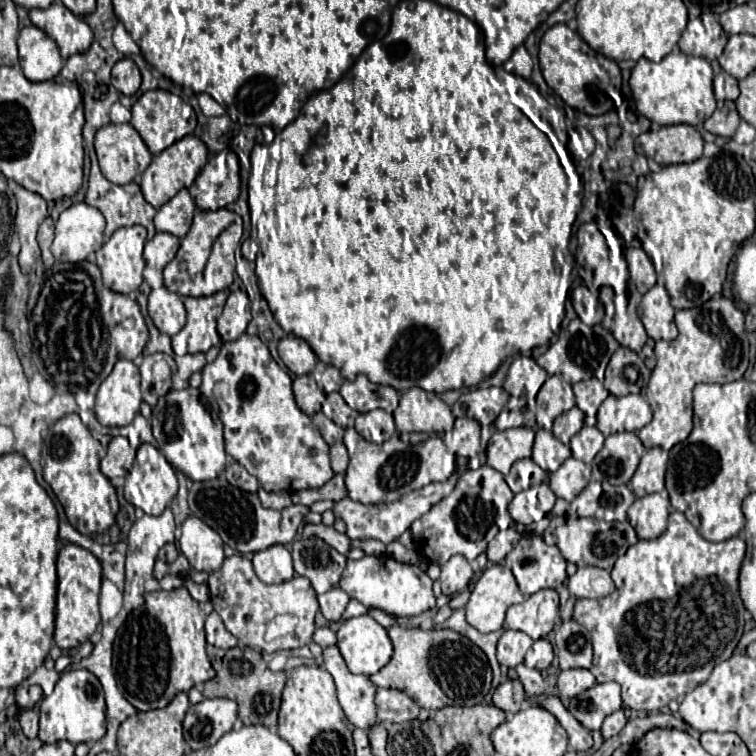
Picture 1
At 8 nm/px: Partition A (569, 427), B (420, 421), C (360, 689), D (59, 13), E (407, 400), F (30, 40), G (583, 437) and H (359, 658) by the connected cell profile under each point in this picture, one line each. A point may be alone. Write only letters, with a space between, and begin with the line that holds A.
A
B E
C
D
F
G
H

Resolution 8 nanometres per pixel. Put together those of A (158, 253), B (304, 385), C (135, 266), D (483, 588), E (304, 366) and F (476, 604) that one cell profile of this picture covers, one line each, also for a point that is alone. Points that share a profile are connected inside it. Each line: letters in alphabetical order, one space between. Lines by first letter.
A
B
C
D F
E

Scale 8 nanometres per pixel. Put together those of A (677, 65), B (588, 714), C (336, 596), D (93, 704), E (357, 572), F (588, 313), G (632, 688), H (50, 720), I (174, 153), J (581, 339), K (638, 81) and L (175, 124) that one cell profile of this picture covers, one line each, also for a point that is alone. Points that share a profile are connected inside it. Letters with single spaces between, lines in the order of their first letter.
A K
B
C
D H
E
F
G
I
J
L

